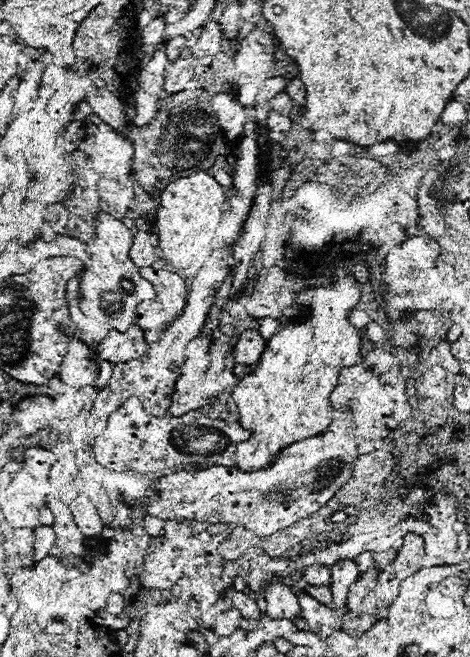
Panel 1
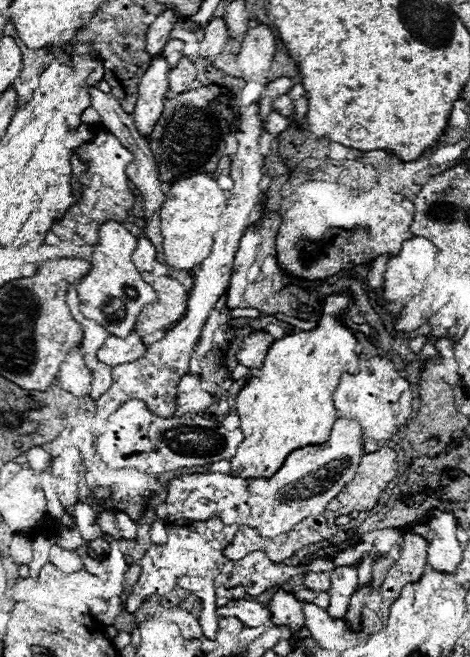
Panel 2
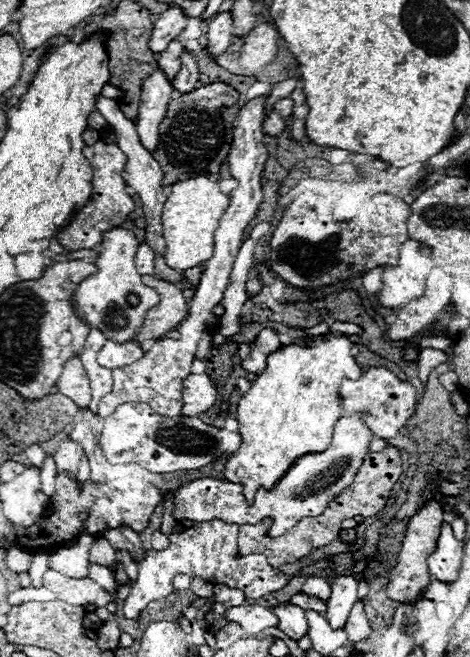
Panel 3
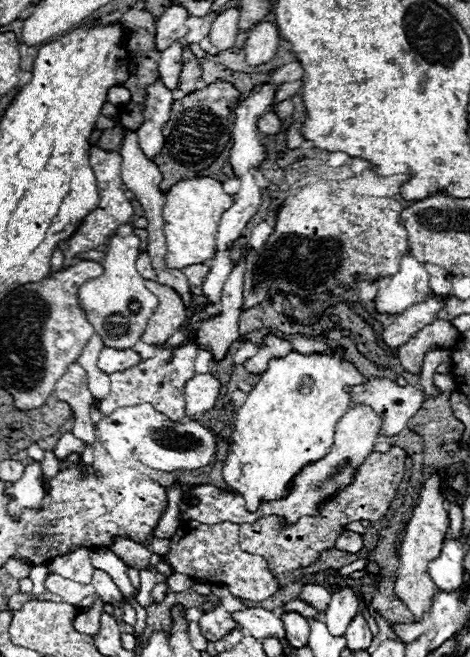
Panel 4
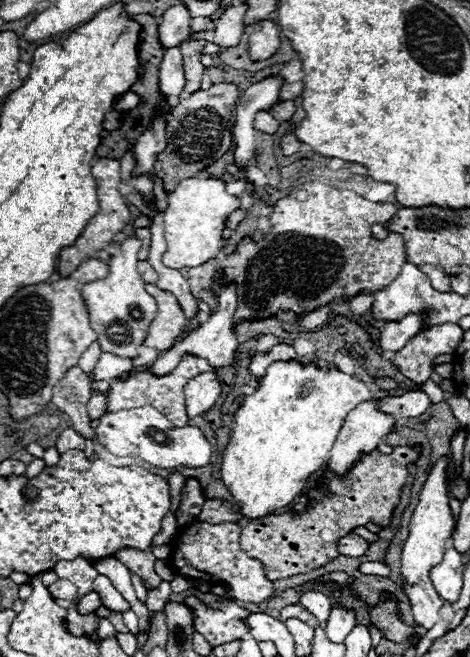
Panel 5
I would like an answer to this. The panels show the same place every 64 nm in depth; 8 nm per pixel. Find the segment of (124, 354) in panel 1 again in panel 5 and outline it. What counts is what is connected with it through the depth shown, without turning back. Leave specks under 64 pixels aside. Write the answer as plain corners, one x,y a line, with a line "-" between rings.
102,352
98,364
96,364
94,372
92,372
92,378
110,380
110,378
122,376
124,372
128,372
132,368
134,368
134,358
116,358
116,354

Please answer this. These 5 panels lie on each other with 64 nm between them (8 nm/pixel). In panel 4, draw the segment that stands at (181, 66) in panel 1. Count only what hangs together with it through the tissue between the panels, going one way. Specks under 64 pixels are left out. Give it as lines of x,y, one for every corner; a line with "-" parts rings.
184,46
184,50
182,50
182,72
180,72
178,88
184,94
190,94
192,90
196,90
196,82
200,80
200,76
202,76
202,68
200,68
196,56
190,52
188,46

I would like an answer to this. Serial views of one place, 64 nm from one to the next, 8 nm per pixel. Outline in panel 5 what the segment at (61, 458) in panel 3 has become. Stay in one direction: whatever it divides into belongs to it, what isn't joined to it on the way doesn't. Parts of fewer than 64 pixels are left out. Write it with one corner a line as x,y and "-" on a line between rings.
68,428
68,430
64,430
64,432
60,434
60,438
58,438
58,442
56,442
56,450
58,450
60,456
62,456
64,452
68,452
68,450
84,450
84,438
78,436
72,428

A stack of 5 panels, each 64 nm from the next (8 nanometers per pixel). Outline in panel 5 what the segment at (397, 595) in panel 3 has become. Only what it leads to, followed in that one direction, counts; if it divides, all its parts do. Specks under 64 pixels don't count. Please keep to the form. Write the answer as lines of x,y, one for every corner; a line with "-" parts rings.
446,456
440,458
434,468
428,474
428,480
420,492
420,502
412,514
412,522
410,522
410,534
404,542
402,548
402,590
410,600
412,606
412,614
418,626
424,626
426,630
432,628
438,620
438,608
442,606
442,598
436,594
432,582
430,582
430,570
432,566
436,566
436,562
442,560
444,550
446,550
446,542
452,536
454,530
454,516
450,512
450,498
448,498
448,490
446,490

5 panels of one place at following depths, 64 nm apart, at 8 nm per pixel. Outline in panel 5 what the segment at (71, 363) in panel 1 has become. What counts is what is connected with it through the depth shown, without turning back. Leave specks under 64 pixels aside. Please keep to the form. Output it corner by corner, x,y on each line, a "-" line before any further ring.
72,366
72,370
68,370
66,376
54,386
52,402
66,416
72,418
74,430
78,434
94,440
94,430
90,426
90,418
86,410
86,404
90,402
90,398
92,398
92,388
90,388
88,374
82,368

